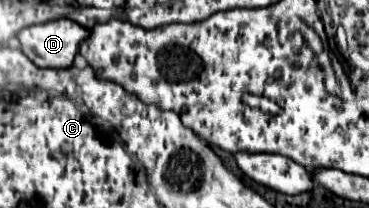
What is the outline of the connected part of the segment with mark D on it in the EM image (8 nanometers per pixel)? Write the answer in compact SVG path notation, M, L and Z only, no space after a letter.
M60 18L56 22L28 26L18 34L22 52L38 66L70 68L84 38L90 36L80 24Z

